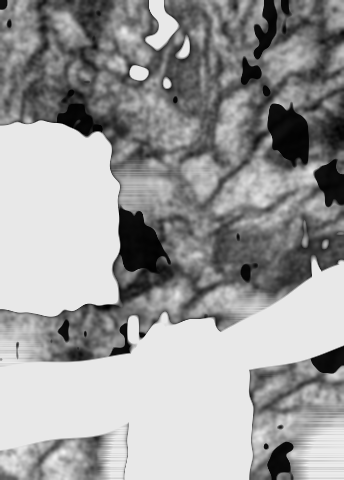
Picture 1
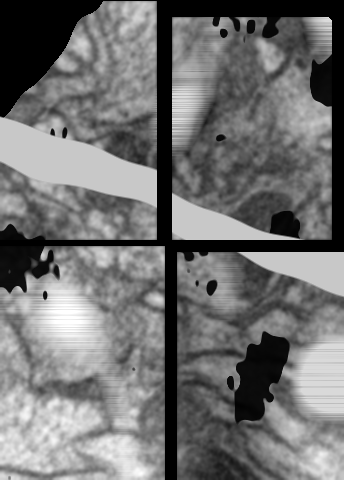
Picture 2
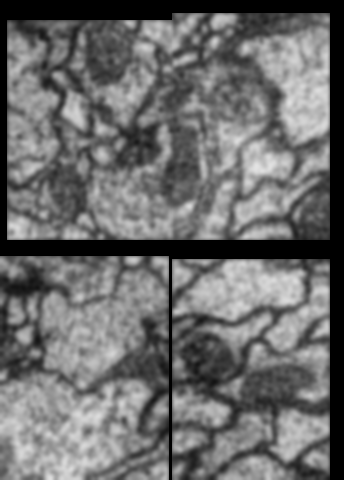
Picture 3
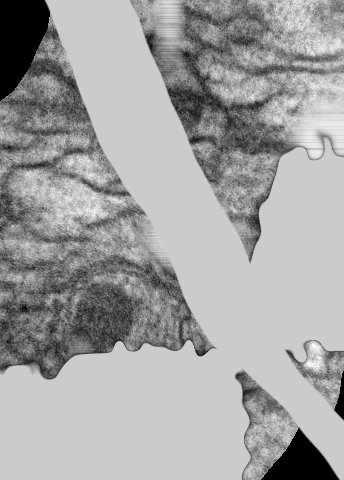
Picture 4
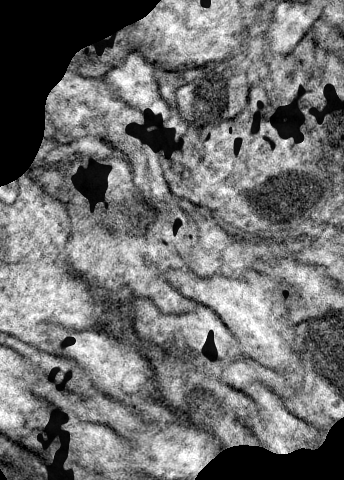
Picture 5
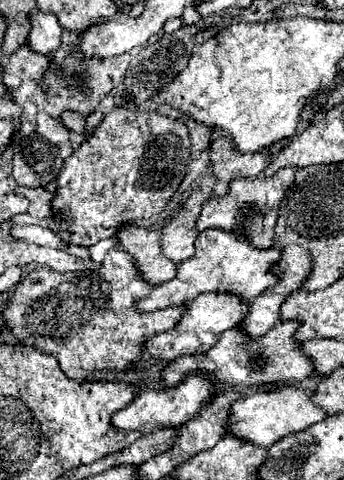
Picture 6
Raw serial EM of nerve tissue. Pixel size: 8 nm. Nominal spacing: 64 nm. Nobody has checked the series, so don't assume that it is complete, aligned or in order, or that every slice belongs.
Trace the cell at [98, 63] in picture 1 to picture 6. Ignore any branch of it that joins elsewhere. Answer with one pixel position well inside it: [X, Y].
[73, 121]

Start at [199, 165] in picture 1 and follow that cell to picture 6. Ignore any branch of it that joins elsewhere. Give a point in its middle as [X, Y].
[144, 244]

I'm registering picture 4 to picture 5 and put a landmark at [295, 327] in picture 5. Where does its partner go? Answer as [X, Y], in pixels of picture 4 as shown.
[23, 209]

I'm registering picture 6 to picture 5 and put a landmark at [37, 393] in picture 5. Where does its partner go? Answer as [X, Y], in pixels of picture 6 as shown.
[166, 472]

